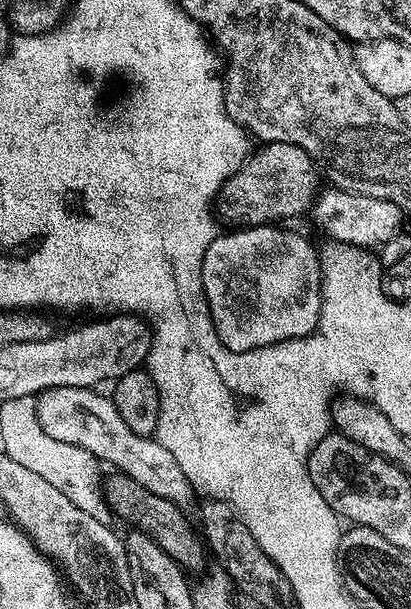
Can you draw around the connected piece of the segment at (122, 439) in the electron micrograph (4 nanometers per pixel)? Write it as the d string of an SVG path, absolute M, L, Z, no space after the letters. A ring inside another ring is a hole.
M89 387L48 388L37 396L40 425L48 436L55 438L56 441L79 446L80 449L87 450L103 464L111 463L114 466L111 468L115 472L132 477L132 481L140 481L140 485L156 493L156 497L164 497L179 505L187 505L186 503L192 502L194 495L196 496L196 488L190 483L184 469L180 469L180 461L176 461L176 457L172 457L172 453L168 453L168 449L164 449L164 445L160 445L157 438L132 433L132 429L128 429L128 424L124 422L124 417L120 417L113 398L109 394L101 395L100 391Z

